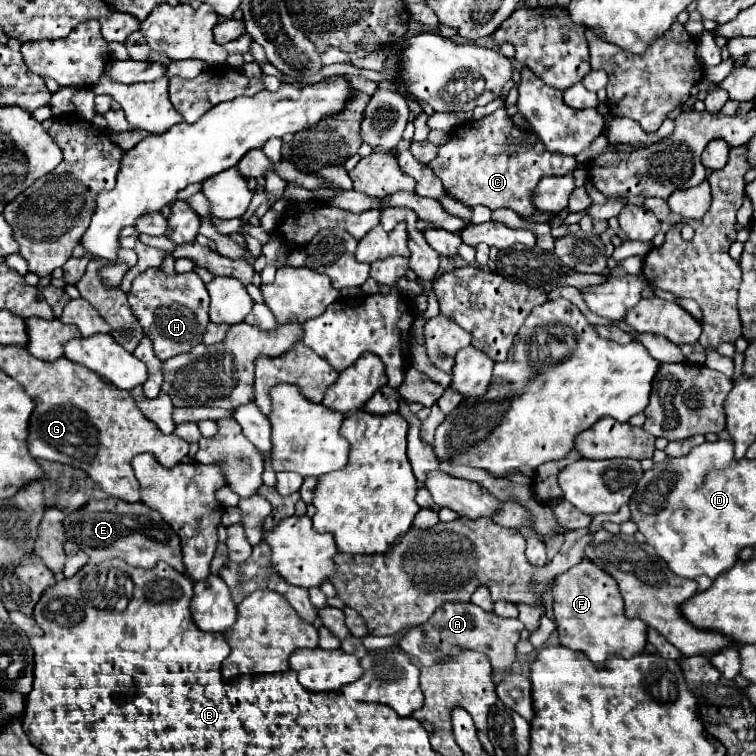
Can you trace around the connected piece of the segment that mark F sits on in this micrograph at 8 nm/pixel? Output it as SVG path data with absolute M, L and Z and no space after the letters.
M583 559L569 571L557 575L553 579L551 591L561 645L573 651L583 651L591 663L599 667L603 667L605 659L611 655L631 659L645 649L647 625L643 621L625 617L623 597L619 593L617 581L589 559Z

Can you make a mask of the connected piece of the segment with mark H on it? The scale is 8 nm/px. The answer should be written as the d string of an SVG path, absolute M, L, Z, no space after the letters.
M151 267L133 281L127 299L143 333L153 341L155 353L161 361L201 343L205 327L209 325L209 293L197 273L177 273L169 277L161 267Z

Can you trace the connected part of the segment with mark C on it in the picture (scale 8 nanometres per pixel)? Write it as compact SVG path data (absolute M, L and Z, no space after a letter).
M505 107L497 109L495 113L467 123L459 129L455 129L449 137L449 141L445 145L439 147L439 155L437 159L433 159L433 163L429 163L429 167L437 173L437 177L441 177L445 191L455 197L457 201L461 201L463 205L485 205L489 209L499 209L499 207L507 207L513 209L519 215L531 215L533 205L531 205L531 195L535 185L545 177L545 175L567 175L573 171L575 167L575 157L571 155L561 155L561 153L549 153L543 149L543 145L539 143L539 139L531 133L531 131L521 131L517 129Z

